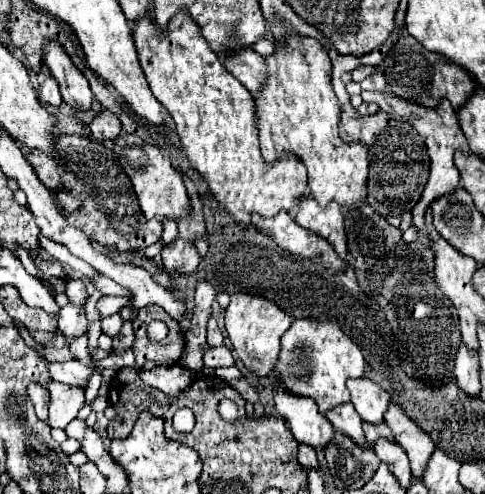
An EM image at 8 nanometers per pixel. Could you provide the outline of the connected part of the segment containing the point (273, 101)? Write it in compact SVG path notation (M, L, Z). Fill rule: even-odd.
M288 33L284 37L286 45L276 43L276 53L266 57L268 65L268 81L264 85L262 95L256 99L256 115L260 129L260 149L266 163L274 163L282 157L282 153L296 155L308 169L308 185L312 197L318 205L328 205L336 201L344 207L360 207L366 201L366 181L368 181L368 151L366 145L348 145L338 135L338 119L340 119L340 103L332 89L332 63L328 51L310 37L300 37Z

